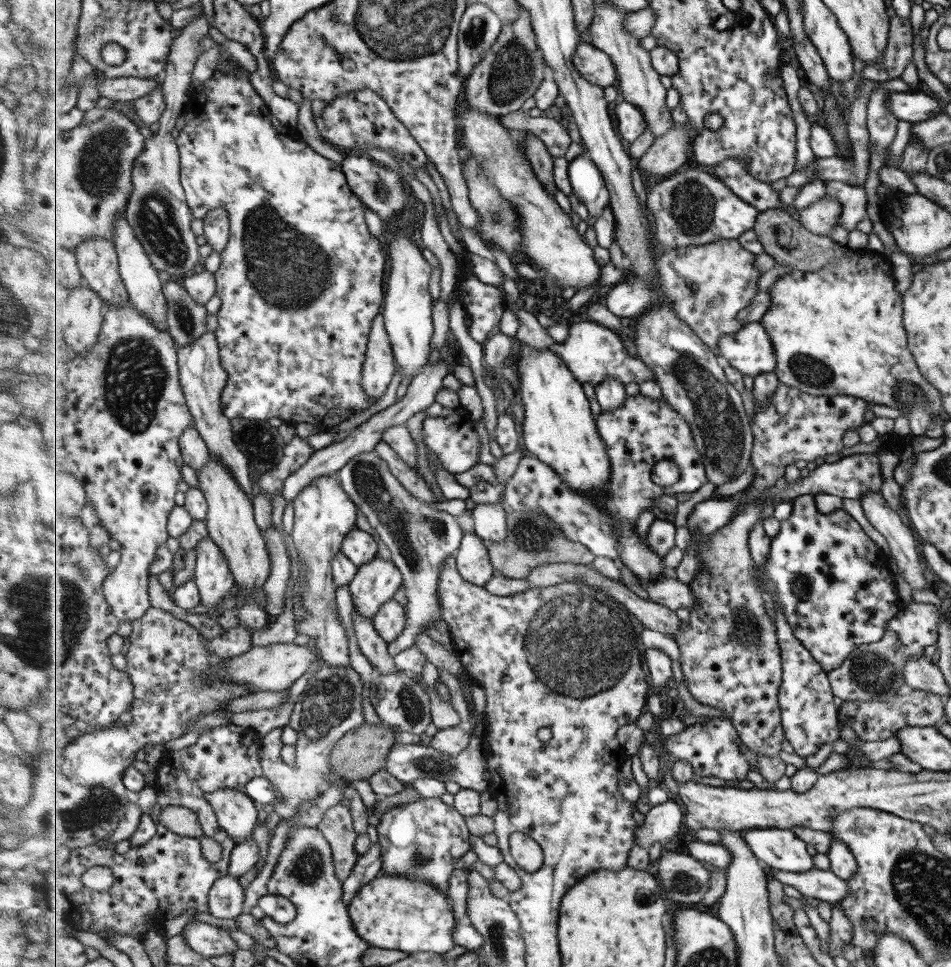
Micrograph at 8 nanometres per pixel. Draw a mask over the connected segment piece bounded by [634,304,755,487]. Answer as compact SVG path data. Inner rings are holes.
M663 304L649 310L635 322L634 328L637 356L656 373L655 380L661 385L663 398L689 421L709 482L717 487L739 479L752 462L755 436L740 389L729 382L725 364L697 332L677 316L672 305Z

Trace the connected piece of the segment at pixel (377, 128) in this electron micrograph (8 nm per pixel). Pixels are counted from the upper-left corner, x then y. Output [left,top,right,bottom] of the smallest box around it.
[314,87,430,170]

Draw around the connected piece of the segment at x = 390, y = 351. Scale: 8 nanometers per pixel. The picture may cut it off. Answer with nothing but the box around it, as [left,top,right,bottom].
[364,313,396,401]

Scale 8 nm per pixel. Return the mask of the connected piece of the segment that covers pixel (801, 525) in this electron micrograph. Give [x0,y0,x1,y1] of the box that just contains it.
[755,494,902,673]

